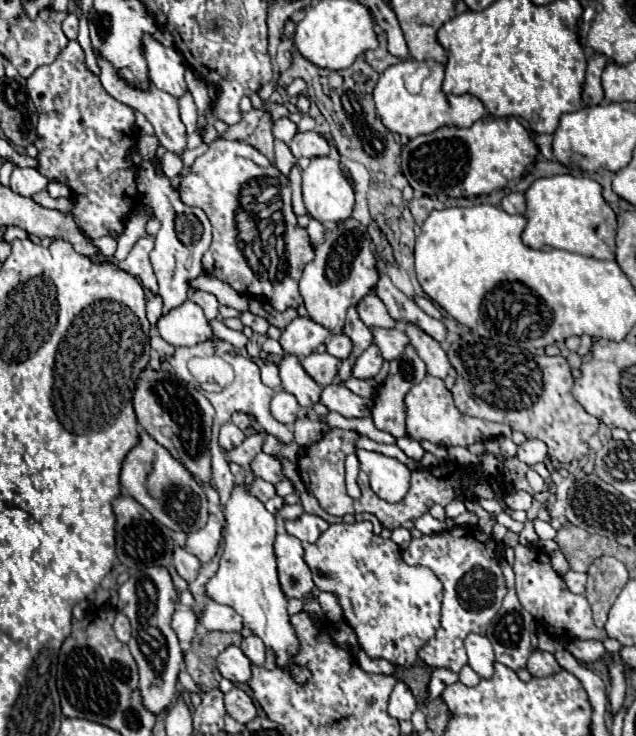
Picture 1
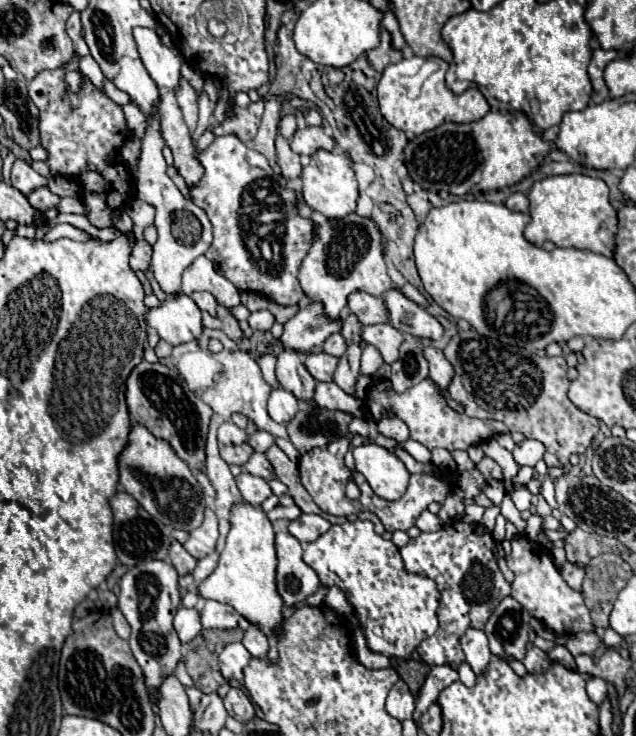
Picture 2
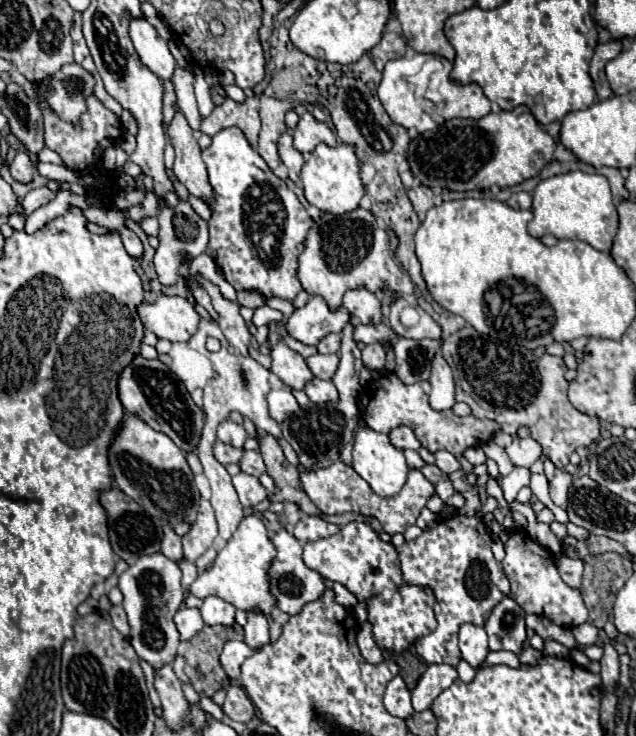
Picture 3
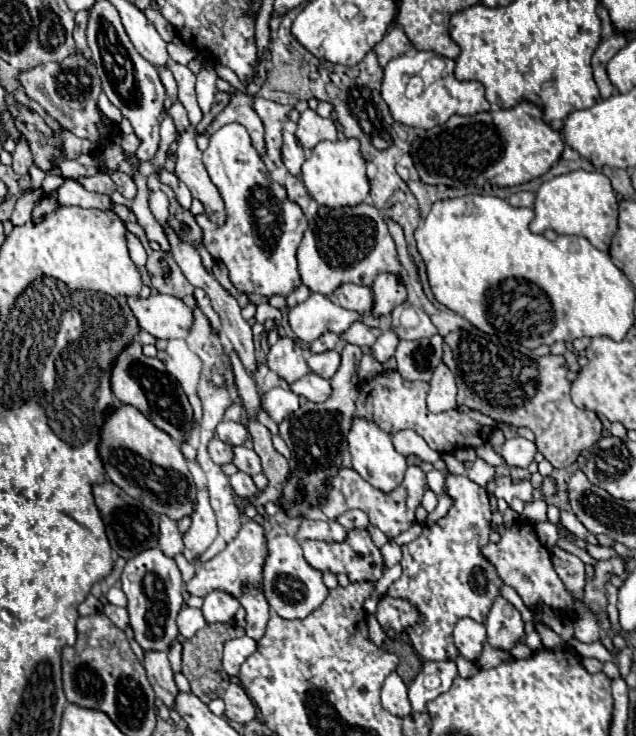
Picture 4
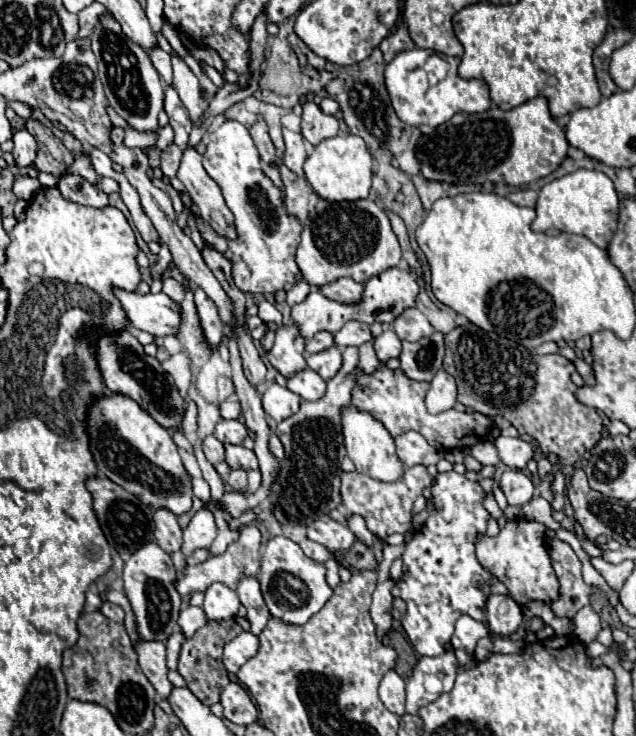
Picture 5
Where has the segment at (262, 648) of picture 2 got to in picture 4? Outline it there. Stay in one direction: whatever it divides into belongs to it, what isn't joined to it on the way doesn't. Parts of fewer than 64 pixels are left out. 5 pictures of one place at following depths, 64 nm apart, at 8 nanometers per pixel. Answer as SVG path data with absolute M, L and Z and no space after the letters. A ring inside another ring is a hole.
M246 588L244 596L240 598L240 604L246 610L246 636L252 640L260 640L266 632L266 622L270 618L268 612L268 602L262 596L260 590L254 588Z

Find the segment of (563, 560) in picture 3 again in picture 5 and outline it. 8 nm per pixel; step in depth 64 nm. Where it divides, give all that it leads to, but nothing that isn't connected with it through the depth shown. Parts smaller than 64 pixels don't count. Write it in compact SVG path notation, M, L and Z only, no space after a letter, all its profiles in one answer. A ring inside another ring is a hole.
M552 540L548 550L560 582L560 598L552 602L552 610L556 616L574 618L582 606L590 604L592 588L582 580L582 562L568 544Z

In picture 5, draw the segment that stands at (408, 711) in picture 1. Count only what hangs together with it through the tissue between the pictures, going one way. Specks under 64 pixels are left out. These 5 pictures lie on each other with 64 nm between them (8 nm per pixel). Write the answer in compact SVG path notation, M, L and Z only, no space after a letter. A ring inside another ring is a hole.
M390 670L382 682L380 682L380 700L384 702L384 706L402 716L406 714L406 694L404 694L404 680L394 672Z

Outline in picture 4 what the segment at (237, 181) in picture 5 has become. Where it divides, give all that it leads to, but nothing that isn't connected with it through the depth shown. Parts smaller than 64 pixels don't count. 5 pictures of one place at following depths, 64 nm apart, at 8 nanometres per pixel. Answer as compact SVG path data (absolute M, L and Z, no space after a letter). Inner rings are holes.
M226 124L210 136L210 146L204 150L204 166L226 210L226 222L222 226L200 222L204 230L204 248L214 260L226 264L230 282L238 292L260 296L280 294L286 298L300 286L296 250L308 228L302 208L292 204L286 188L272 180L246 128L240 124Z

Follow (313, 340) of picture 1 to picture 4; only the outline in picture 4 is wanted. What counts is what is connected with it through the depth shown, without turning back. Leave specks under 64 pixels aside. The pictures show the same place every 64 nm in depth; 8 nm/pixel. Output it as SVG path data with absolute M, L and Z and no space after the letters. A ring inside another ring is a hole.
M310 294L306 302L290 308L288 312L292 332L306 344L320 338L324 332L342 334L356 320L360 320L360 314L344 310L340 304L322 294Z

